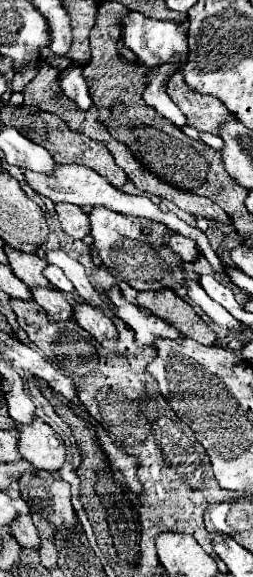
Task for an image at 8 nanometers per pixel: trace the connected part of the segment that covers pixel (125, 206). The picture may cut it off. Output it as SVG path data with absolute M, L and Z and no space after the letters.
M59 165L57 175L43 175L43 173L33 173L33 171L25 171L23 175L25 175L25 183L35 193L51 199L53 203L73 203L73 205L81 205L81 207L97 207L99 205L99 207L105 207L105 209L111 209L111 211L117 211L117 213L147 217L147 219L153 219L153 221L163 221L171 231L177 231L177 233L183 233L183 235L187 235L187 231L189 231L189 225L179 221L171 211L163 213L147 197L127 195L127 193L115 189L105 179L101 179L99 173L95 173L93 169L87 169L85 165Z

